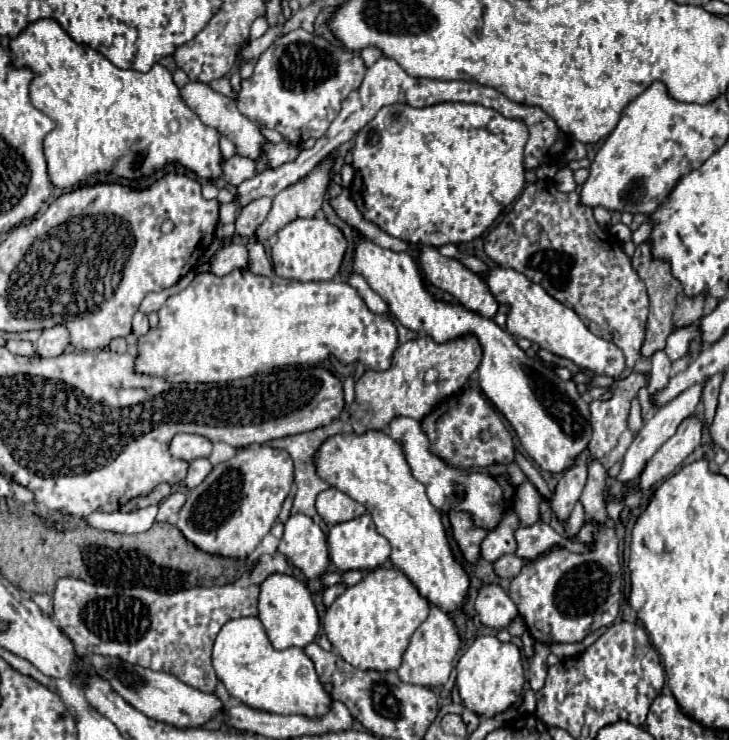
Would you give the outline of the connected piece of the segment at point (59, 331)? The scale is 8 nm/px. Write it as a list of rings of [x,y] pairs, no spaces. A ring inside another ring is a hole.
[[[54,326],[42,332],[42,336],[36,342],[36,352],[42,358],[54,358],[60,356],[70,344],[70,336],[66,326]]]

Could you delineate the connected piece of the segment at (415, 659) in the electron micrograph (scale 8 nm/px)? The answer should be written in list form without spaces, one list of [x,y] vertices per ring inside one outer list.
[[[438,606],[430,608],[430,616],[418,626],[418,630],[412,634],[410,646],[404,652],[402,666],[398,668],[398,676],[402,682],[408,684],[418,684],[418,686],[428,686],[428,688],[440,688],[446,684],[450,672],[452,672],[452,662],[458,654],[462,640],[458,634],[458,628],[452,620],[452,616]]]

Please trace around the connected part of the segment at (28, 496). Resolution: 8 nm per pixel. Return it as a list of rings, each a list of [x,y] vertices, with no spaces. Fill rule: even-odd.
[[[12,482],[10,486],[12,486],[12,490],[14,490],[16,498],[18,498],[22,504],[36,504],[36,500],[34,500],[34,494],[32,494],[28,488],[20,486],[18,482]]]

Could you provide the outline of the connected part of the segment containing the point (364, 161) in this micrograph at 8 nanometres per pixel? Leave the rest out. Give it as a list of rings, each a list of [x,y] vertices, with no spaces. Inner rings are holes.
[[[442,102],[426,108],[412,108],[408,104],[392,104],[384,106],[356,136],[354,140],[354,178],[350,184],[350,196],[362,216],[384,232],[394,238],[412,242],[412,244],[426,244],[426,246],[444,246],[444,244],[458,244],[458,242],[472,242],[474,238],[482,236],[488,226],[496,220],[496,216],[516,200],[516,196],[524,188],[524,144],[528,140],[528,128],[524,122],[514,118],[504,118],[500,112],[492,108],[484,108],[480,104],[466,104],[466,102]]]

